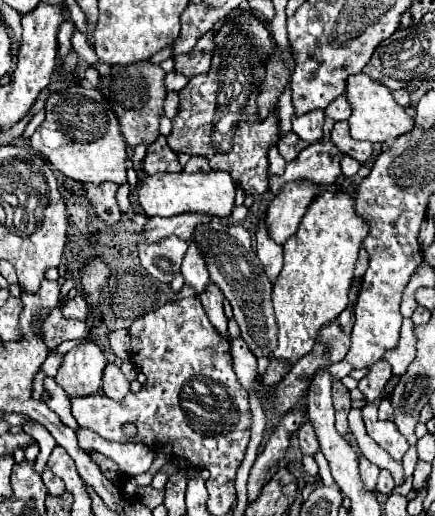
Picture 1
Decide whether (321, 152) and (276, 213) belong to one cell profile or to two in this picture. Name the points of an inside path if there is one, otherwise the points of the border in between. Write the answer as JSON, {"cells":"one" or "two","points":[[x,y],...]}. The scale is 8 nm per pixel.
{"cells":"two","points":[[270,197],[278,196],[287,184],[293,182],[319,186],[332,186],[338,183]]}

